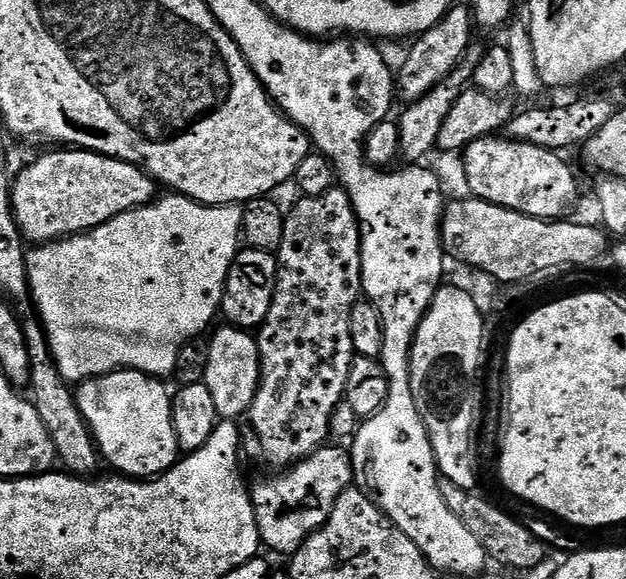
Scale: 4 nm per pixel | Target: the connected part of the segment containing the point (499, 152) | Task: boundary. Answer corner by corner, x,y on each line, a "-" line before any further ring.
486,137
463,151
469,194
491,205
511,209
536,219
564,220
577,199
577,179
556,150
523,143
510,137

